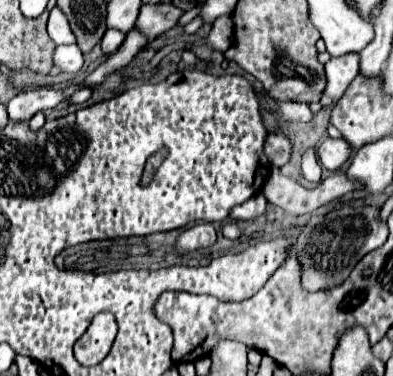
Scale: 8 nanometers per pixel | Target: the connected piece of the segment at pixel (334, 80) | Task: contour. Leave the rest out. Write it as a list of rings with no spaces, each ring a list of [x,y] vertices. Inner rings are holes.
[[[346,54],[342,58],[332,58],[326,64],[326,78],[328,78],[328,86],[324,90],[326,96],[330,96],[334,102],[338,102],[346,88],[350,86],[350,82],[358,76],[358,56],[356,54]]]

